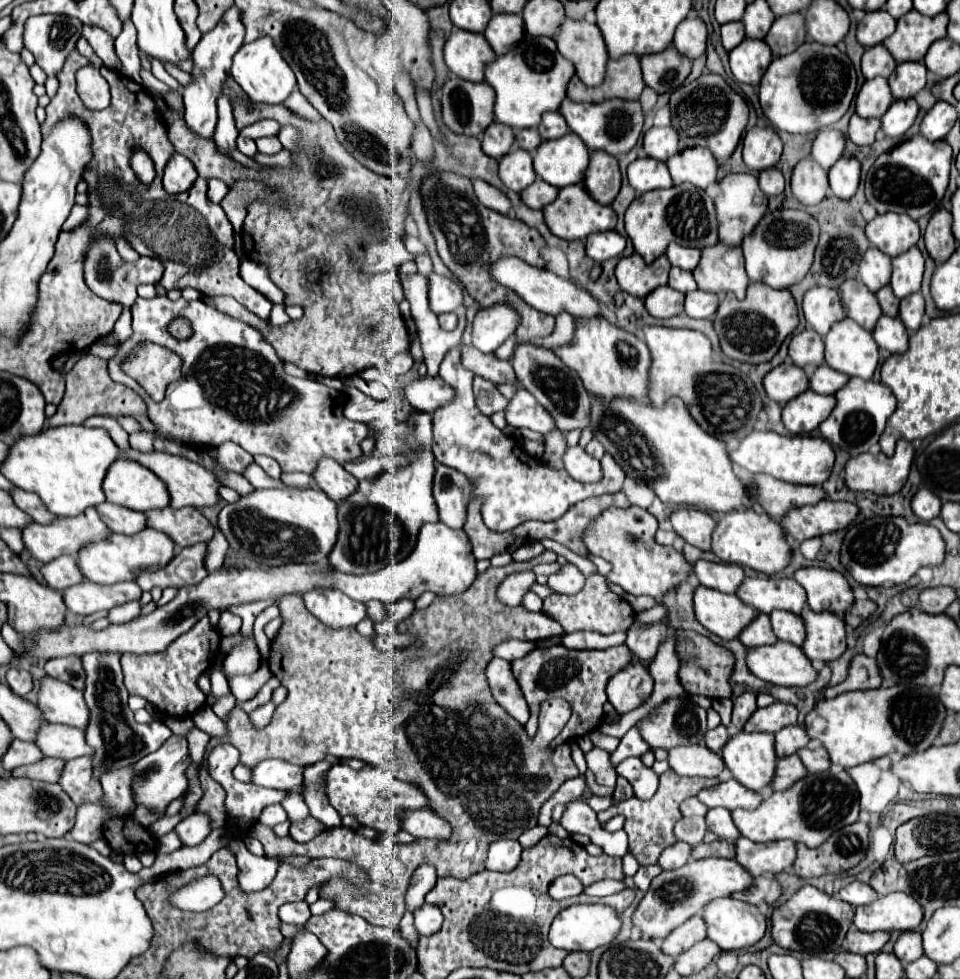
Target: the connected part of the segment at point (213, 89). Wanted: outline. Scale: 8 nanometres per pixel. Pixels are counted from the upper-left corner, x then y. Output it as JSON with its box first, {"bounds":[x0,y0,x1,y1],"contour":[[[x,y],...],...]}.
{"bounds":[183,5,245,139],"contour":[[[233,5],[221,17],[221,21],[215,25],[215,29],[201,37],[201,41],[197,43],[197,47],[191,53],[191,61],[193,61],[191,77],[193,77],[193,81],[183,87],[185,123],[191,131],[195,131],[197,135],[201,135],[205,139],[213,139],[213,131],[215,131],[215,123],[217,123],[219,91],[223,91],[223,83],[231,71],[231,59],[239,51],[239,47],[243,45],[243,37],[245,37],[245,27],[239,19],[239,9]]]}

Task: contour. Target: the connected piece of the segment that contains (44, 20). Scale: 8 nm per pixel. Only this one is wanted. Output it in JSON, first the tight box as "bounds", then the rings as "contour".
{"bounds":[25,15,83,77],"contour":[[[35,15],[27,19],[25,47],[33,53],[35,63],[47,73],[47,77],[57,77],[59,71],[63,69],[67,55],[75,49],[75,43],[81,37],[81,25],[83,23],[79,23],[79,19],[67,15]]]}

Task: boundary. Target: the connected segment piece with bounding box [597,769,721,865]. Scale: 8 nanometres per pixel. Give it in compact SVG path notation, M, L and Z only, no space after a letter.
M671 769L665 771L661 777L659 777L659 789L657 793L647 799L647 801L641 801L637 797L631 797L623 803L619 803L617 807L611 807L607 811L601 811L597 815L597 819L601 823L609 821L613 815L621 813L625 815L625 833L629 837L629 853L641 863L641 865L653 865L657 863L659 859L659 851L663 851L663 847L669 847L673 845L677 839L673 835L673 827L675 823L681 819L681 811L679 811L679 803L687 797L693 797L697 795L701 789L705 787L711 787L715 783L719 783L721 779L705 779L705 777L681 777L681 775L675 775Z

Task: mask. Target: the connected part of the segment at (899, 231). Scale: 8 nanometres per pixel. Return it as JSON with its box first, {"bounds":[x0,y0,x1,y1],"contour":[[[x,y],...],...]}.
{"bounds":[865,213,921,257],"contour":[[[899,213],[877,215],[871,223],[867,223],[865,233],[869,241],[889,257],[905,253],[921,237],[919,225],[909,215]]]}

